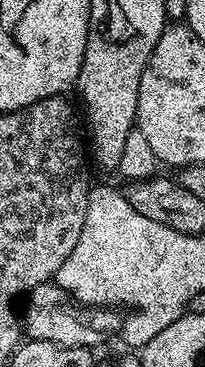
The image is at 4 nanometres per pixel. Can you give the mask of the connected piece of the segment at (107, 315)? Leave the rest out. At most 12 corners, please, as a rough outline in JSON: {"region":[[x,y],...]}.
{"region":[[50,280],[23,302],[32,341],[101,346],[120,309],[87,306]]}

